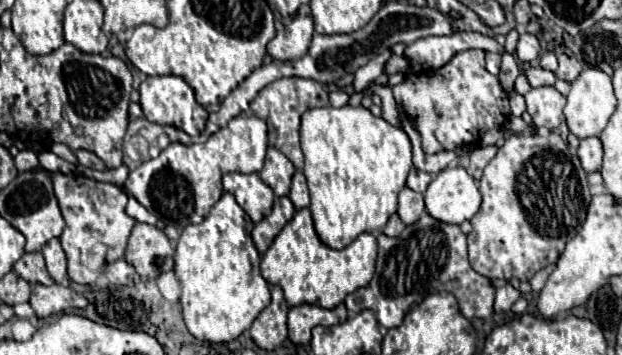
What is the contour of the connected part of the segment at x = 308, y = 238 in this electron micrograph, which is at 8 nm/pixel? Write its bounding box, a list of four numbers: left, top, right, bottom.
[261,208,375,310]

